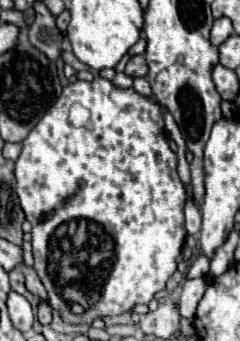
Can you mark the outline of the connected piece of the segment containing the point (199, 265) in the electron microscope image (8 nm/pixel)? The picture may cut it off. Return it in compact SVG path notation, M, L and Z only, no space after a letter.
M200 252L195 255L195 261L191 265L187 273L187 279L207 275L210 267L210 261Z

